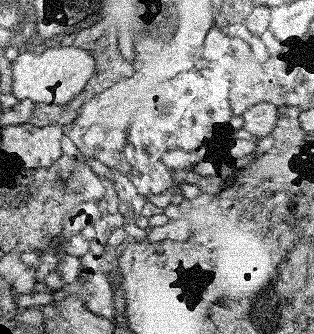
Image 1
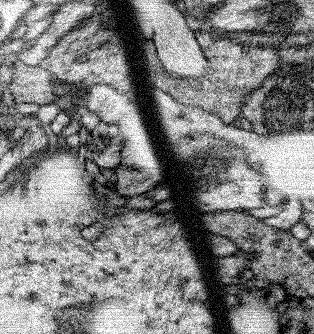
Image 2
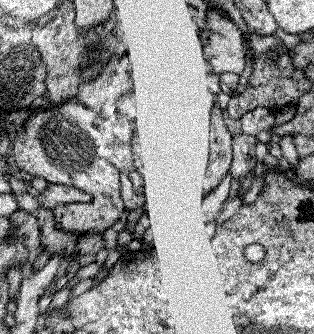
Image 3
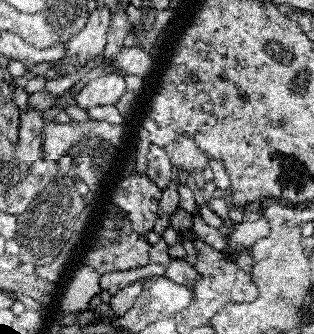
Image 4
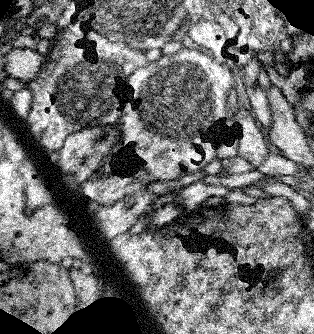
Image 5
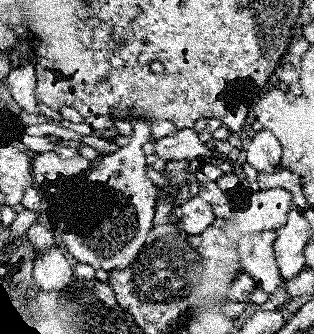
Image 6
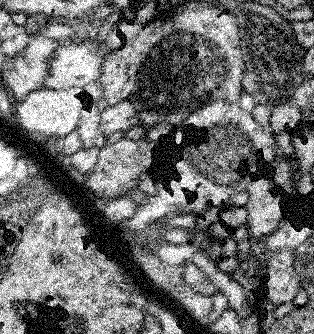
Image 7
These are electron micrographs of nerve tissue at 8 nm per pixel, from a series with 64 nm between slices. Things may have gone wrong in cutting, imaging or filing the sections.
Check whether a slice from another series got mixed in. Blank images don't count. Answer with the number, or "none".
none

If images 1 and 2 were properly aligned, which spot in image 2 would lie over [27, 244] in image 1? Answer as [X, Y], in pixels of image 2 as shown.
[62, 76]

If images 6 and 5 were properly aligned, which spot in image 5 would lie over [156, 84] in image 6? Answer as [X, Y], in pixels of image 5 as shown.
[156, 274]

